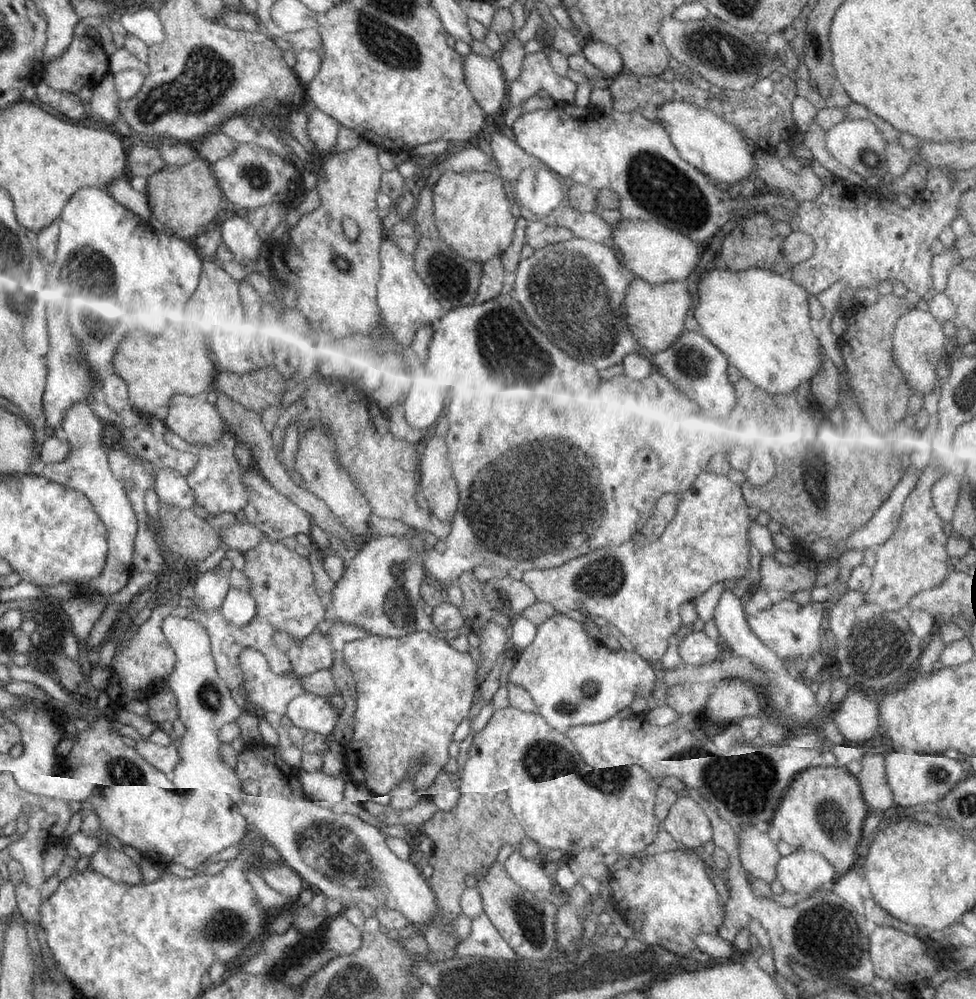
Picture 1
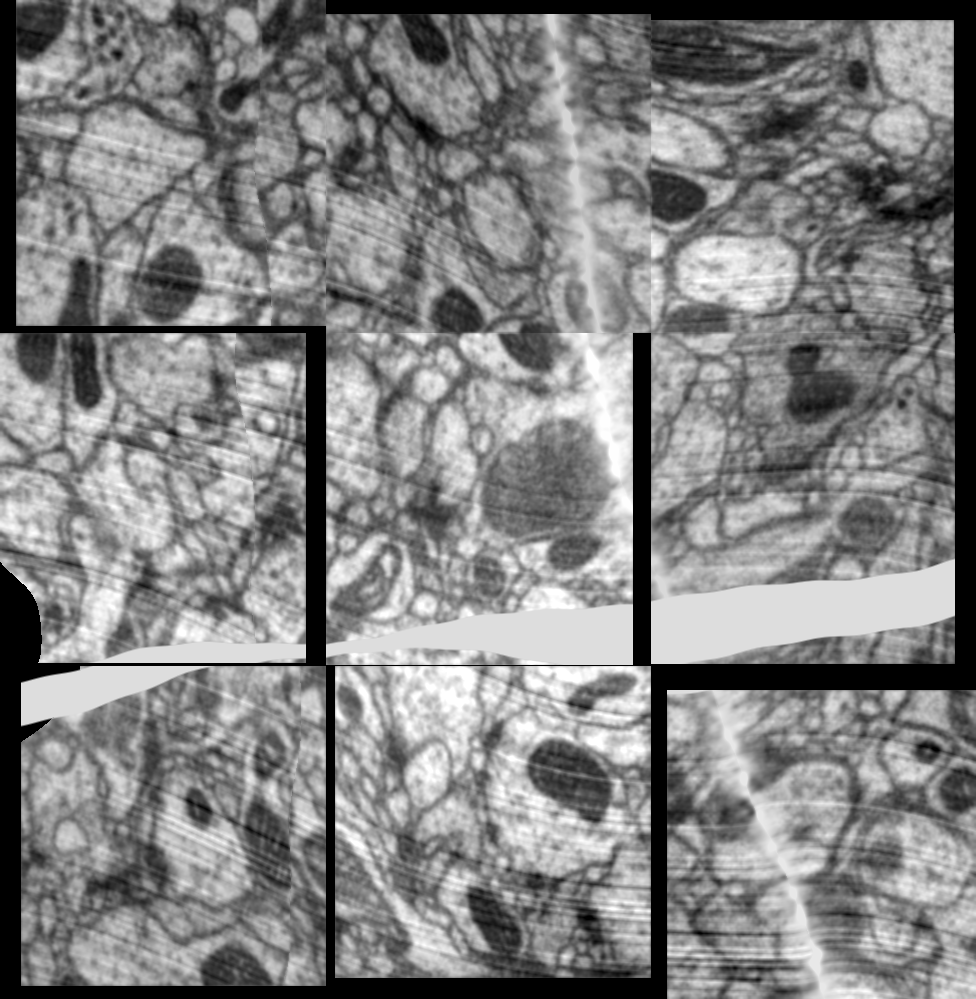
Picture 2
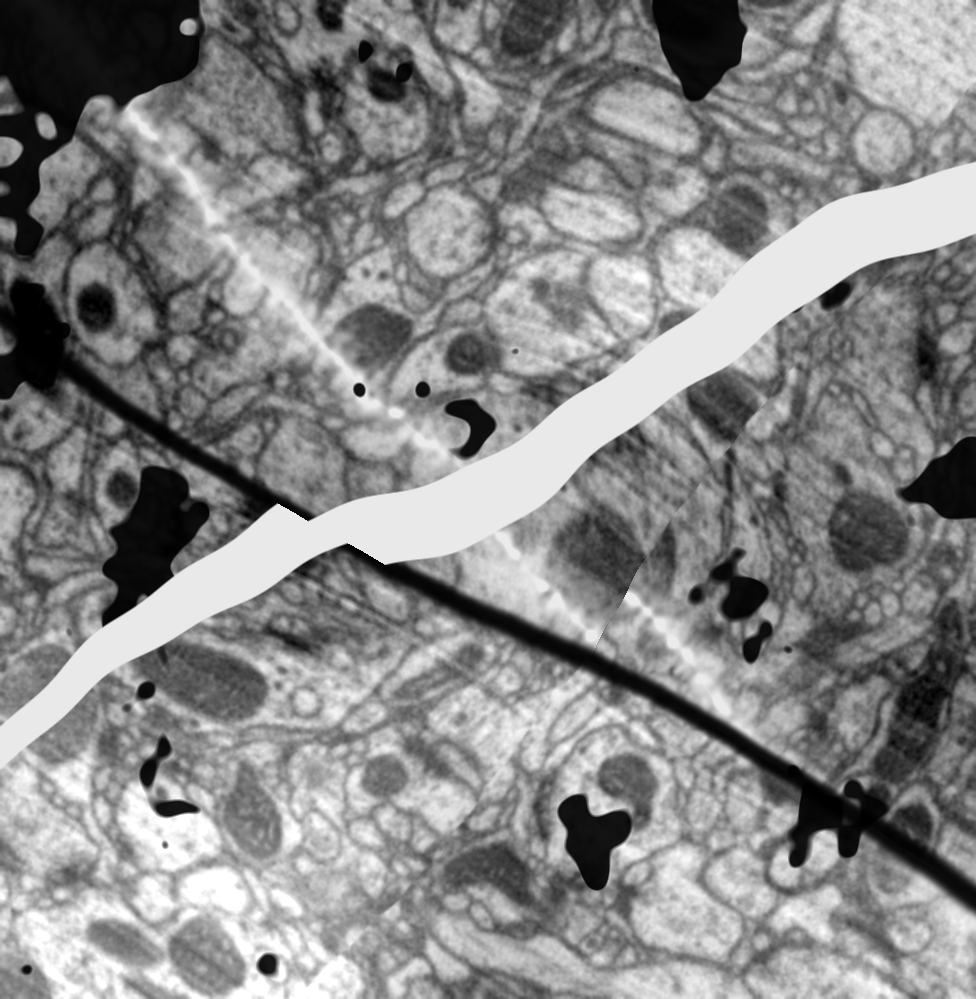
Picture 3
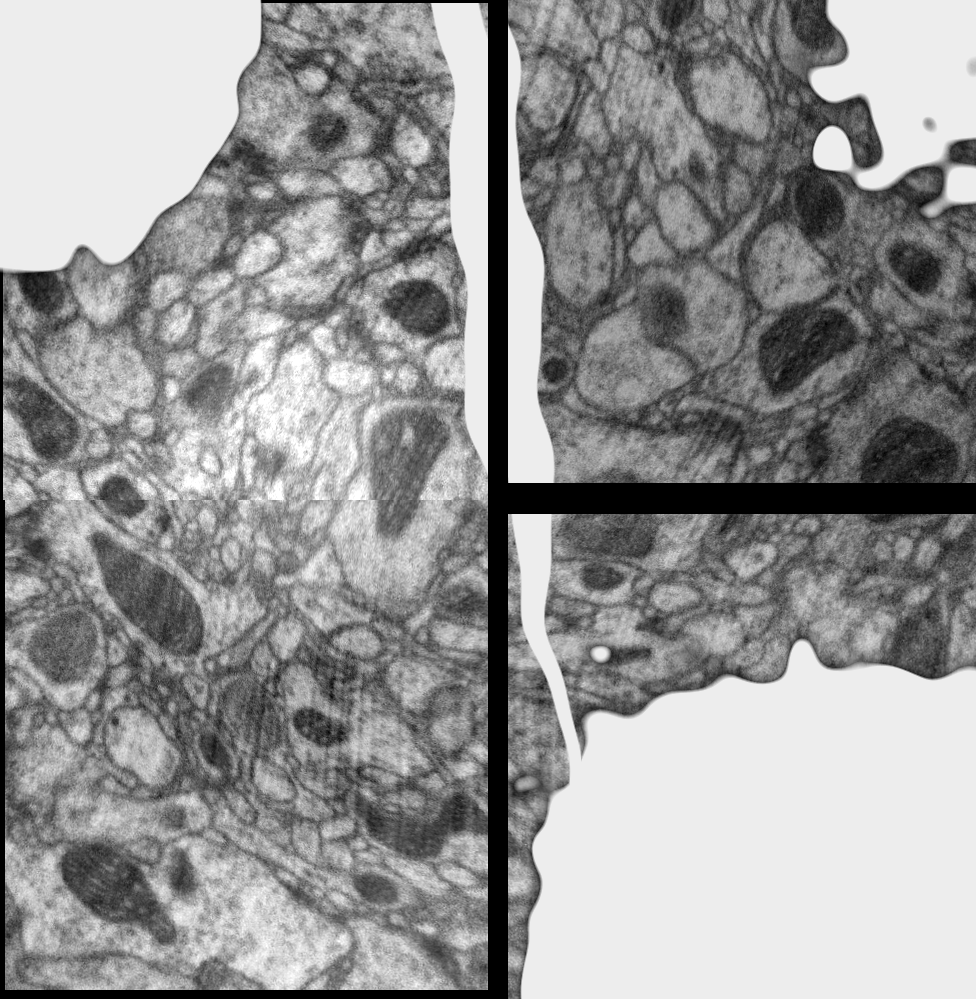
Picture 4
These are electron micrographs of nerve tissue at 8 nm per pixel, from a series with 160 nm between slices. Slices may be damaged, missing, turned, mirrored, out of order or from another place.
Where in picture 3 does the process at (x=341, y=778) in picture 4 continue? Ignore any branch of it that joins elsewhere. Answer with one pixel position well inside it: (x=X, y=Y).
(x=364, y=831)

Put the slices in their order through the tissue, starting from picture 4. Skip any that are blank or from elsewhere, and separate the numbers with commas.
4, 3, 2, 1

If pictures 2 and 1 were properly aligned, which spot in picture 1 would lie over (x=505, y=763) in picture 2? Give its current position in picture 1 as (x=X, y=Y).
(x=496, y=756)

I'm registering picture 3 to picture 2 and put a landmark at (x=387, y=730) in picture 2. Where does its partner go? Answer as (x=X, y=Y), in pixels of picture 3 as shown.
(x=415, y=788)

